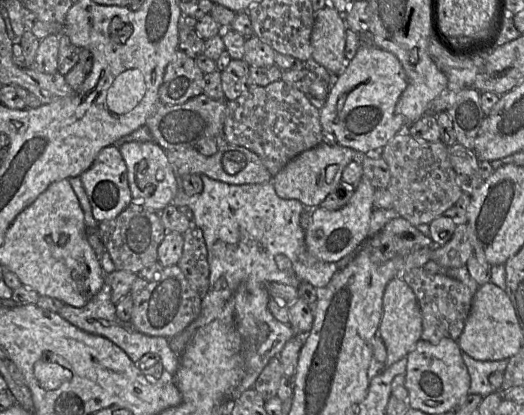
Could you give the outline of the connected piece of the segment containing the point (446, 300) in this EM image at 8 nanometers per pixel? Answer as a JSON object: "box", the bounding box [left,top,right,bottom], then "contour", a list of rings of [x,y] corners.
{"box":[401,267,474,344],"contour":[[[423,267],[406,271],[401,279],[413,290],[422,314],[421,340],[436,344],[442,339],[458,341],[471,310],[474,294],[462,282],[445,274],[430,274]]]}

